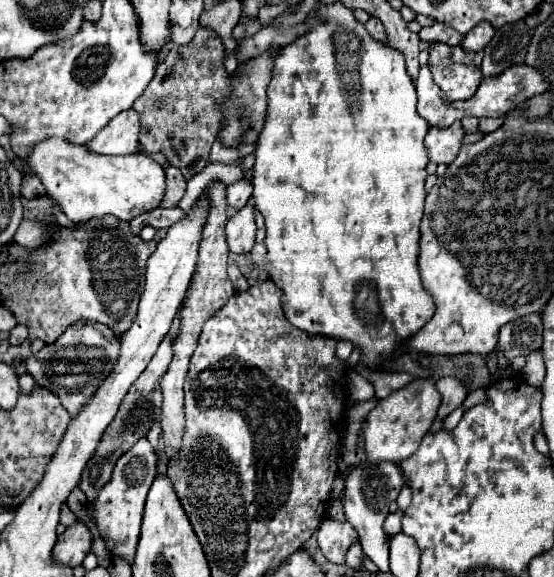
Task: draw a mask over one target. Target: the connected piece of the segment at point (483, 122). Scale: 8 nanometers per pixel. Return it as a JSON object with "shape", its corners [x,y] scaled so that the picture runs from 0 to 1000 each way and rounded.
{"shape":[[[913,201],[910,205],[866,205],[863,208],[863,225],[874,229],[874,232],[892,229],[892,225],[899,225],[910,215],[910,208],[913,208]]]}

